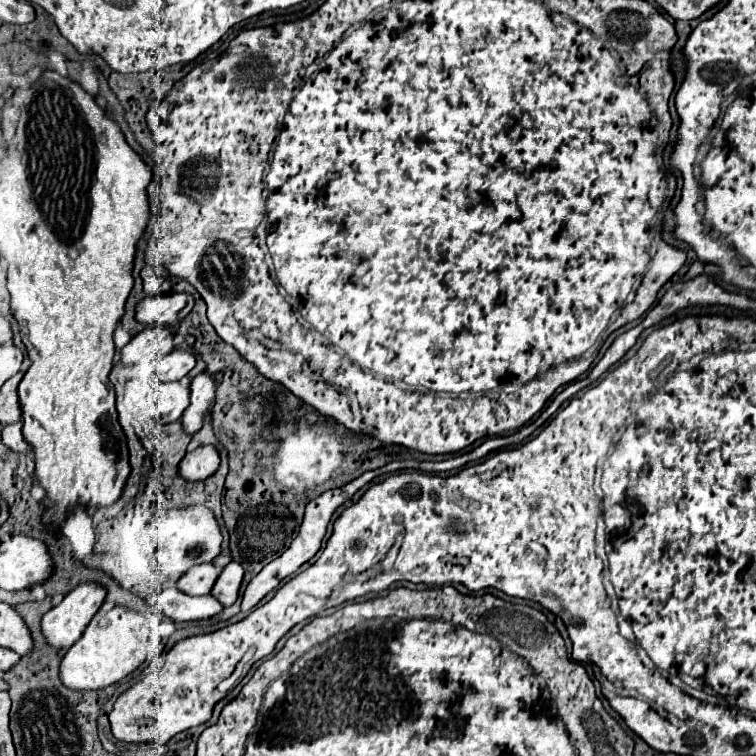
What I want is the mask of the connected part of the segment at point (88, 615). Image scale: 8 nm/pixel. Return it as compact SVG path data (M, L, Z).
M80 584L64 600L42 616L42 636L50 648L64 654L98 612L106 590L98 584Z

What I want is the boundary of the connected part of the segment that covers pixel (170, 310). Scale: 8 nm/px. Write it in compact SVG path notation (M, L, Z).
M190 294L146 296L136 306L136 320L146 326L172 326L176 322L182 322L192 306L194 298Z

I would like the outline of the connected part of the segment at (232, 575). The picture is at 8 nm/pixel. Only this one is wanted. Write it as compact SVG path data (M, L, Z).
M230 562L222 574L218 576L214 588L212 588L212 596L222 604L222 606L232 606L238 598L238 590L240 590L240 584L242 584L242 576L244 576L244 570L238 562Z

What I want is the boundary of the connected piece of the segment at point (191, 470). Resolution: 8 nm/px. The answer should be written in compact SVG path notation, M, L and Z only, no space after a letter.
M200 446L194 452L188 452L180 466L178 466L178 476L184 482L202 482L210 478L220 464L220 456L214 446Z

